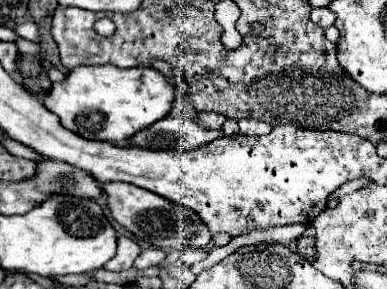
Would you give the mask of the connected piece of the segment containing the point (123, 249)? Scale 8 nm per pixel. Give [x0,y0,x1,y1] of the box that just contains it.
[104,236,140,272]

